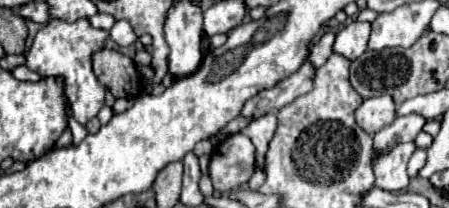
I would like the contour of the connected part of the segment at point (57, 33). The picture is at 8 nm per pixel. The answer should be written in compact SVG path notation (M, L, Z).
M52 19L48 25L44 25L38 35L34 37L34 43L26 55L26 67L32 71L38 71L46 77L64 77L64 95L70 101L70 107L74 111L74 119L82 125L86 125L92 117L98 115L98 111L104 107L104 93L106 87L100 85L92 71L90 55L104 47L108 39L108 33L94 29L88 19L80 19L74 23Z

